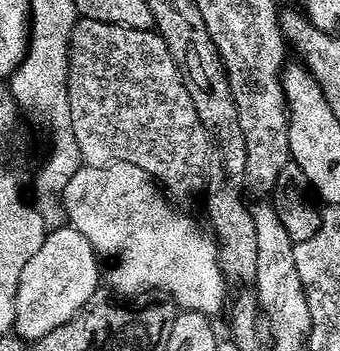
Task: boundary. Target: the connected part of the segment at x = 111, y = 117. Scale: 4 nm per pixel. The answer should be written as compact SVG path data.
M79 17L70 33L68 52L68 104L72 132L80 144L80 156L88 166L107 166L109 162L127 162L144 168L160 183L171 199L201 195L206 185L206 167L210 160L210 138L192 108L187 81L176 68L168 44L154 30L124 28L104 24L104 20Z

